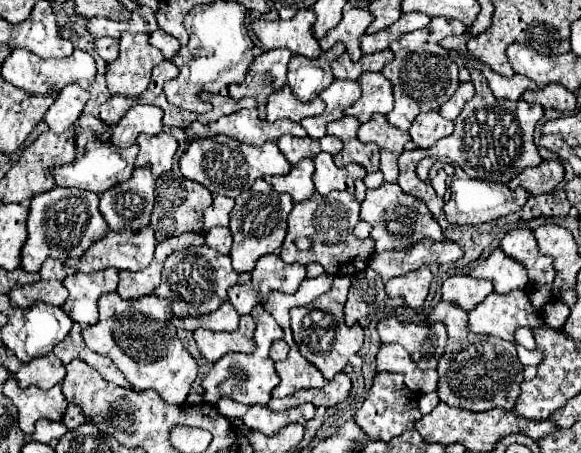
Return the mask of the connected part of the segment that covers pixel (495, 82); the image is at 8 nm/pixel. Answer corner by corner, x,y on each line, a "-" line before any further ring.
469,58
469,62
471,62
471,60
473,60
473,66
483,72
483,76
485,76
487,82
489,82
489,88
491,88
493,96
499,98
499,100
519,100
525,90
537,90
537,88
539,88
539,86
537,86
533,80
529,80
527,76
519,76
519,74
515,74
513,78
497,76
497,74
491,72
491,68
485,68
485,66
481,64
481,60

